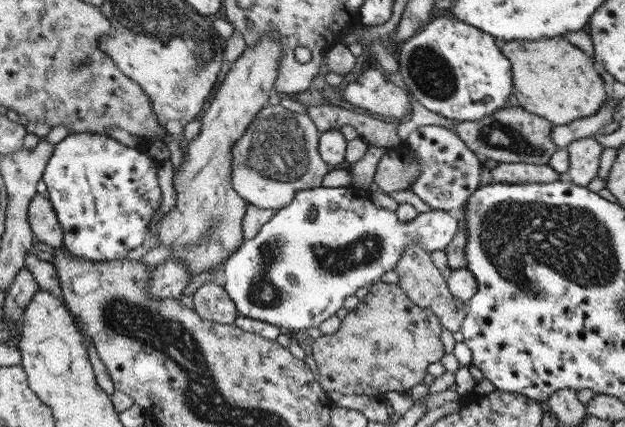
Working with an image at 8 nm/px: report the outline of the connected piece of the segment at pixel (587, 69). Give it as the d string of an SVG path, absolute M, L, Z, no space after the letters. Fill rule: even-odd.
M564 36L536 41L512 40L500 43L500 48L512 69L513 103L547 119L553 126L591 117L606 105L608 96L595 62Z

